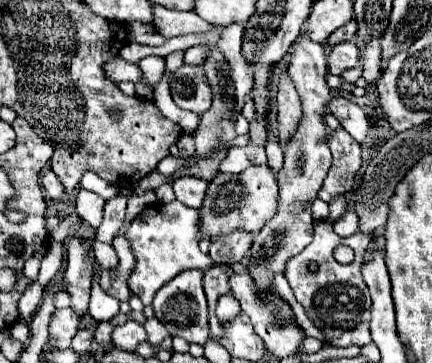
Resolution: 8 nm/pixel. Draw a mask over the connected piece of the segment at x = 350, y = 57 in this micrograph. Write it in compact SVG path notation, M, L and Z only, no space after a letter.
M341 42L337 44L329 54L329 72L335 76L341 76L345 70L355 68L359 62L359 50L353 42Z

